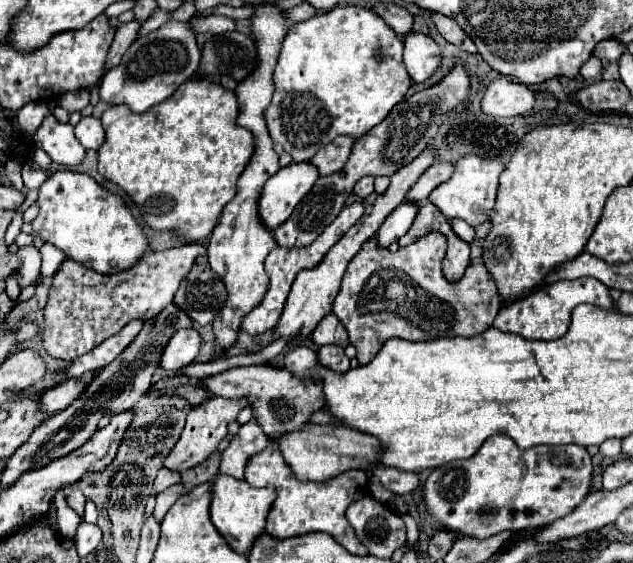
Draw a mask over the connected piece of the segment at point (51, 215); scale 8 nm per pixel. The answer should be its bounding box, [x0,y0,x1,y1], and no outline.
[33,171,149,275]

